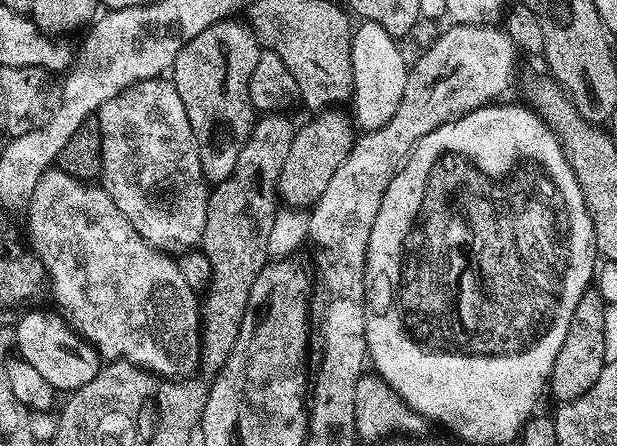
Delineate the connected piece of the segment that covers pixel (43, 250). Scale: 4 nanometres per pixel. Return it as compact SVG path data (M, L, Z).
M49 169L37 181L37 187L33 190L31 198L28 199L26 208L28 208L28 231L32 234L33 239L32 243L30 242L30 247L42 261L47 282L50 287L52 283L52 291L56 294L57 301L72 314L73 321L71 320L71 322L74 324L75 330L93 348L95 348L94 346L100 347L101 353L105 355L105 360L124 360L135 364L139 368L144 368L156 377L182 377L178 375L192 375L195 373L196 366L199 363L201 366L202 363L201 300L198 298L197 292L192 291L190 285L186 285L186 277L182 277L179 262L169 254L150 246L134 229L134 225L130 225L130 221L124 216L122 209L118 209L118 205L114 205L114 201L103 186L89 185L87 182L70 177L62 170Z

